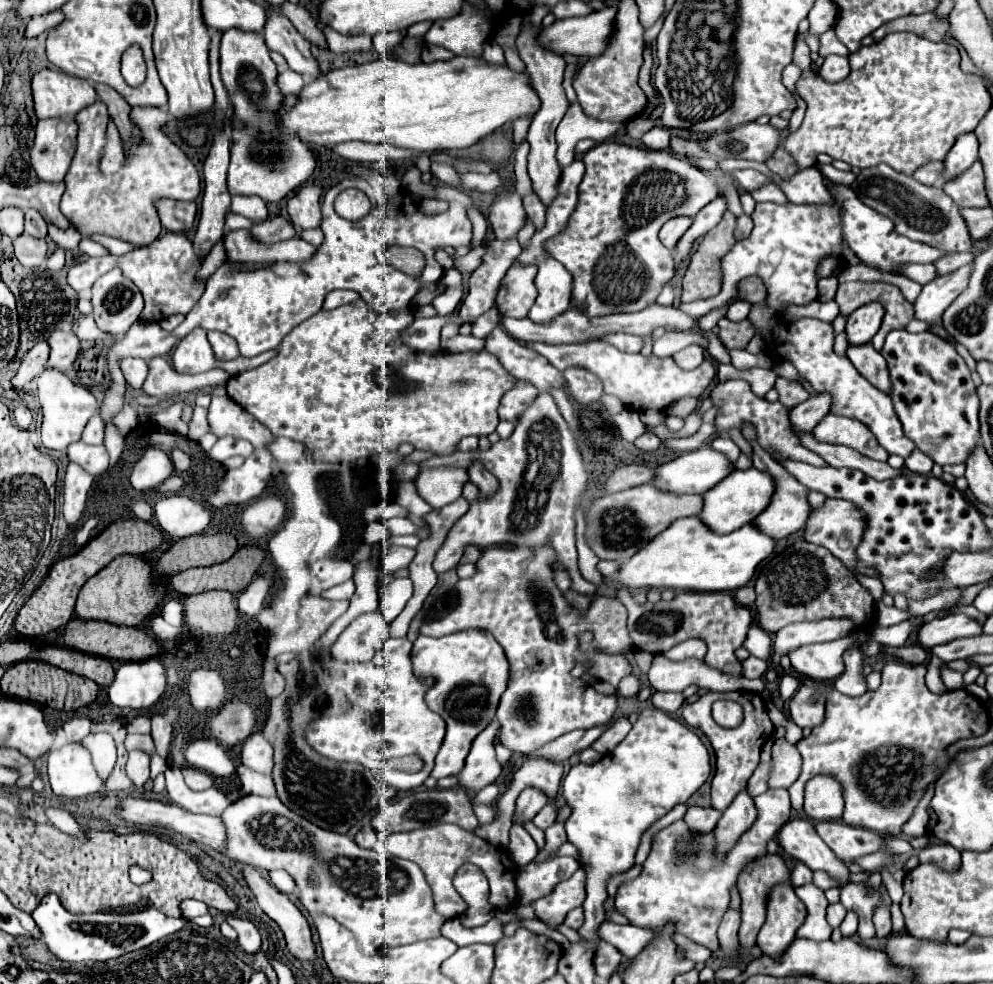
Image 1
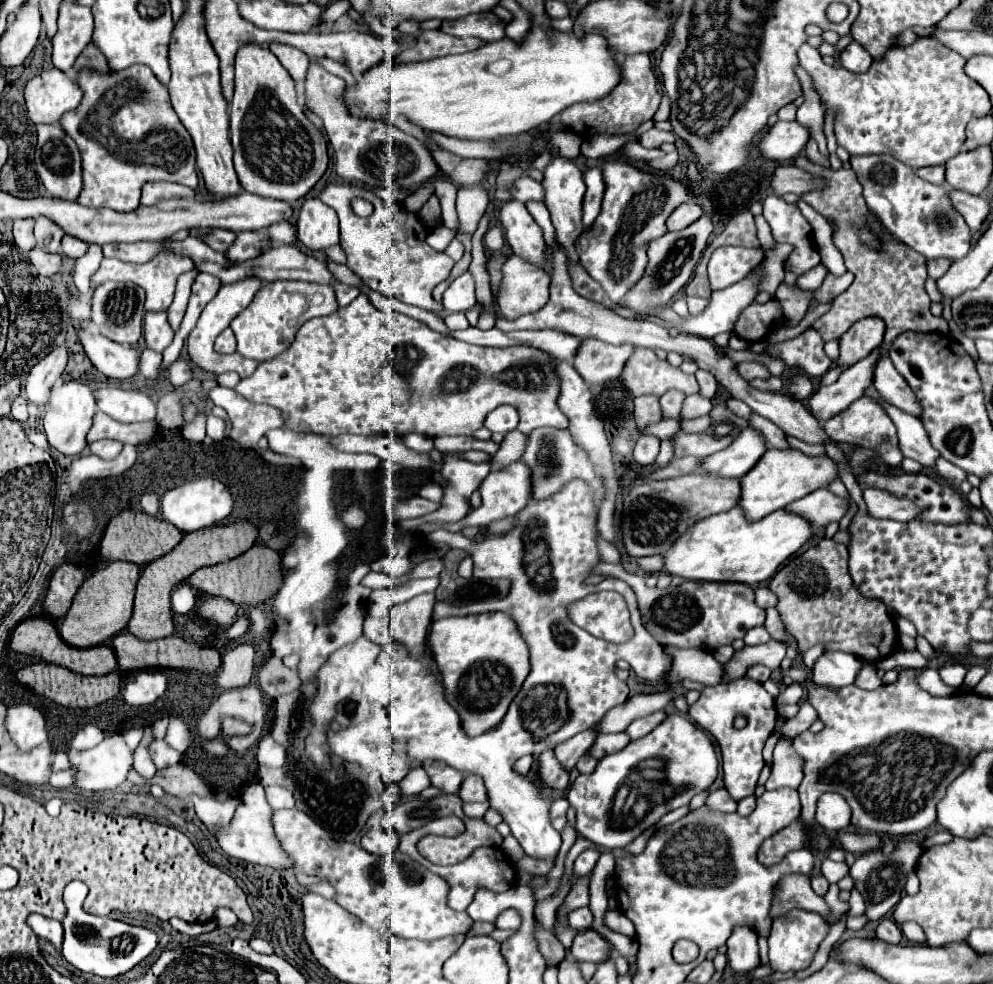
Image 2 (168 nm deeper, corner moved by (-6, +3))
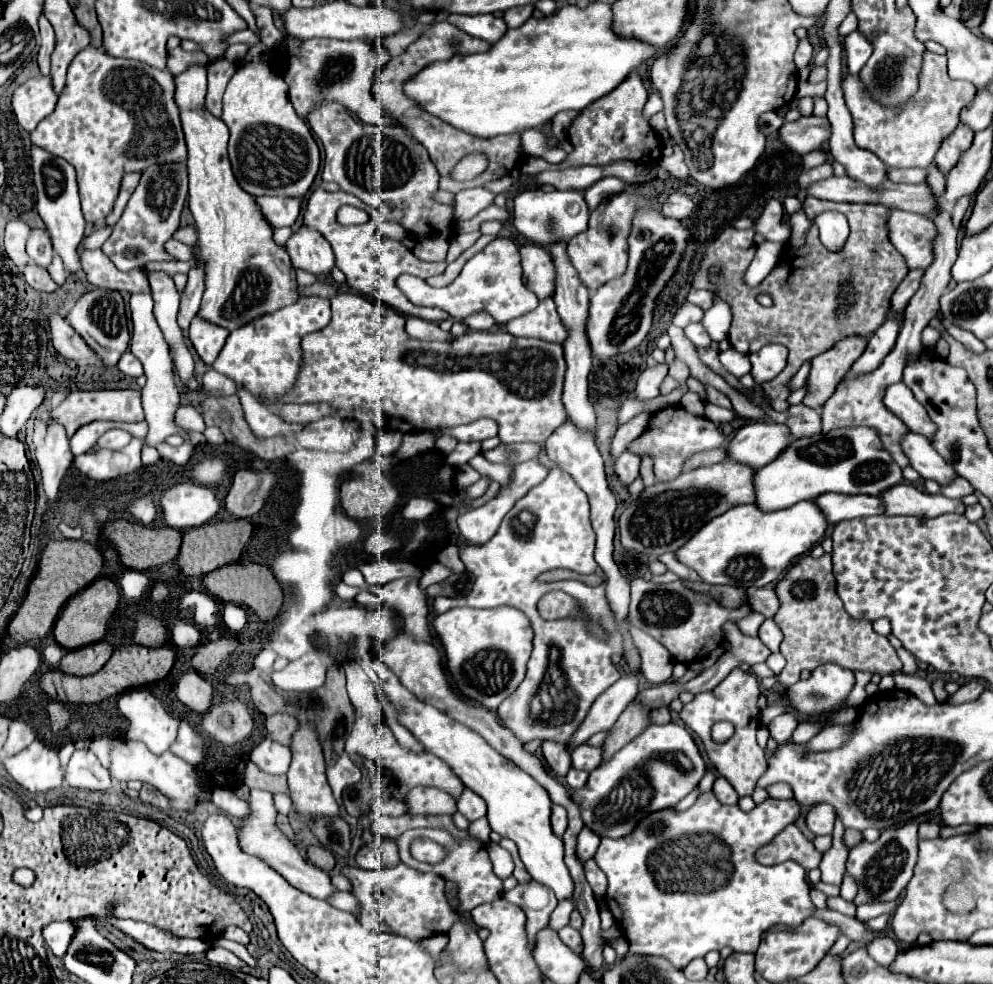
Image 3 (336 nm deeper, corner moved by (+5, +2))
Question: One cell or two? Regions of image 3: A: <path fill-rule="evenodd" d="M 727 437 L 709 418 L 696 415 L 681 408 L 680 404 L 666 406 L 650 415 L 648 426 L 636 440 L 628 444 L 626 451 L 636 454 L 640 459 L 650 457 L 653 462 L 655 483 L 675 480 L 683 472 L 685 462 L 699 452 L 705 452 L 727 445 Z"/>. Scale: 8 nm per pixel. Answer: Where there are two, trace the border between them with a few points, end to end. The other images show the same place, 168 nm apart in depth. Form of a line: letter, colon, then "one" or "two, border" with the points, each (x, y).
A: one

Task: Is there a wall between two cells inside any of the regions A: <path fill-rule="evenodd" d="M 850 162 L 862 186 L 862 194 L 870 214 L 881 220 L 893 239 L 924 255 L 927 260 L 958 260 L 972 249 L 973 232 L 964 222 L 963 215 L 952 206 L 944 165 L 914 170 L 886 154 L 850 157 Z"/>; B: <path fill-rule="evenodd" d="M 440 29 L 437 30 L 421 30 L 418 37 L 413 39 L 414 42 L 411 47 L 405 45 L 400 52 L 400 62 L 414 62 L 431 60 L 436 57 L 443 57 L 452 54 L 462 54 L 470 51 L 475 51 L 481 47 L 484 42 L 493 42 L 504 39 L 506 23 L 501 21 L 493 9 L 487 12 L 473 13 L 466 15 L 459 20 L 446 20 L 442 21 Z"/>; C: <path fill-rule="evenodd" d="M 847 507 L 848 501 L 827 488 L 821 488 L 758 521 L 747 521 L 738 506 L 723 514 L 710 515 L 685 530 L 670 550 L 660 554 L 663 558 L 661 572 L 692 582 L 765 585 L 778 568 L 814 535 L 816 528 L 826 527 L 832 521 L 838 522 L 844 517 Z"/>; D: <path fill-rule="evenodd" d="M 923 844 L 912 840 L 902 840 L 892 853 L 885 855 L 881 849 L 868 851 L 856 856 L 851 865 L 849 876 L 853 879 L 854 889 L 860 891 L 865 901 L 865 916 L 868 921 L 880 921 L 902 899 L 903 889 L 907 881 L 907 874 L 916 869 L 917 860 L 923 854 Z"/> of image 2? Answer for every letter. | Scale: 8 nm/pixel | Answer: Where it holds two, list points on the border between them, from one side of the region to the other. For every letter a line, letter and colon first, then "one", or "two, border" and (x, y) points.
A: two, border (916, 170), (915, 173), (920, 178), (935, 184), (945, 184)
B: two, border (439, 30), (458, 37), (475, 36), (484, 41)
C: two, border (783, 510), (800, 515), (814, 529)
D: one

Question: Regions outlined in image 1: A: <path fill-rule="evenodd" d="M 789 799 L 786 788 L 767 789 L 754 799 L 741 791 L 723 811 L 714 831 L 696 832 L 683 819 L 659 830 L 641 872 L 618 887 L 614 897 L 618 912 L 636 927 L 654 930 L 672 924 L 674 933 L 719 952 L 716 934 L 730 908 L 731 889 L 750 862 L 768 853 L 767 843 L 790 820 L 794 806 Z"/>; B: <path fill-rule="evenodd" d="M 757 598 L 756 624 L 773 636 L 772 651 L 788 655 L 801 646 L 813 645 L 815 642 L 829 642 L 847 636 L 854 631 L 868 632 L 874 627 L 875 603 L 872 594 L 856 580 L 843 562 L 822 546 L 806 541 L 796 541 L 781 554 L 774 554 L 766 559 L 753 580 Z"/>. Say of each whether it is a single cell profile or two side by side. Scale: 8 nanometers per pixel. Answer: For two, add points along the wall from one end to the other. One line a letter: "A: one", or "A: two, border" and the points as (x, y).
A: two, border (754, 799), (756, 817), (722, 856), (717, 854), (714, 831)
B: two, border (854, 630), (853, 624), (847, 618), (824, 618), (789, 623), (781, 627), (774, 636)

